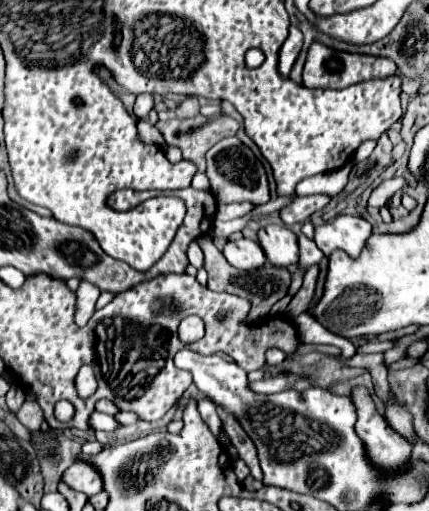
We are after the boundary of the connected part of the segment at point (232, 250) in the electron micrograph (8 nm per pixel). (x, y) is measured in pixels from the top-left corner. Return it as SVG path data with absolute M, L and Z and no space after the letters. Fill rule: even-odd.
M245 237L239 241L229 241L223 249L223 255L235 269L241 269L241 271L255 271L263 267L267 261L265 253L261 251L261 245Z

